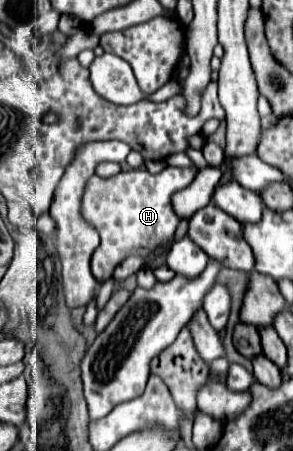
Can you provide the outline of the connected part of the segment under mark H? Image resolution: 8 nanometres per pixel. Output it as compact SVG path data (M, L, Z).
M165 167L157 175L151 175L147 169L129 169L129 171L119 171L117 175L107 177L107 179L97 177L97 175L93 175L89 179L89 183L85 185L85 191L83 191L81 215L101 237L101 245L95 249L95 253L91 257L91 271L93 271L93 277L97 281L103 283L105 279L113 277L115 267L123 259L127 259L129 255L149 257L157 245L171 241L171 237L179 225L179 219L171 207L171 195L185 189L193 181L196 174L197 171L191 168Z

